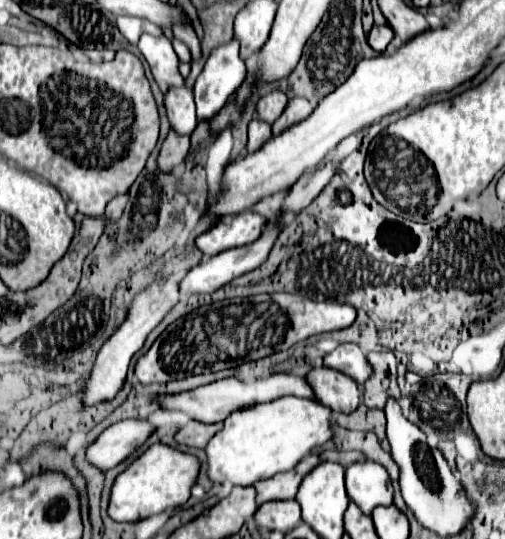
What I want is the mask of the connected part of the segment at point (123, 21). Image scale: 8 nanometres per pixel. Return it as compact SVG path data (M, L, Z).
M118 18L118 28L122 32L122 36L130 42L130 44L138 44L138 38L148 32L148 34L154 34L154 36L162 36L162 30L158 26L154 26L152 22L148 20L142 20L142 18Z

